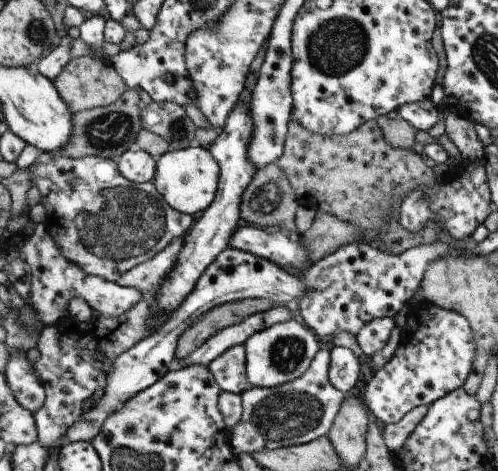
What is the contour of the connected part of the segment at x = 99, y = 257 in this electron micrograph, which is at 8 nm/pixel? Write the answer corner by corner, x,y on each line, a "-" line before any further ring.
41,151
27,170
41,192
47,232
59,244
61,254
89,276
117,283
125,272
151,260
173,238
184,238
195,222
189,214
168,206
152,181
135,183
124,178
115,159
94,155
66,158

